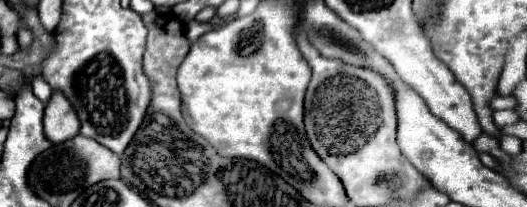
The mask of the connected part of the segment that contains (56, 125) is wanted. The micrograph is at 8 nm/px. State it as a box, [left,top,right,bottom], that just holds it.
[43,91,81,143]

